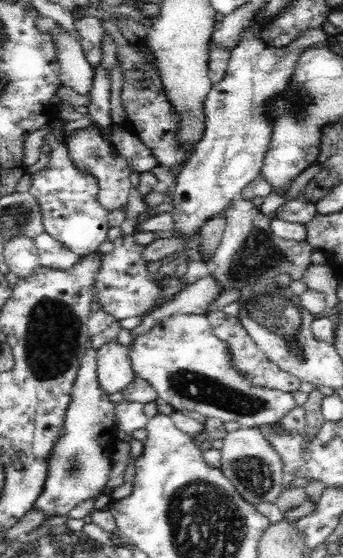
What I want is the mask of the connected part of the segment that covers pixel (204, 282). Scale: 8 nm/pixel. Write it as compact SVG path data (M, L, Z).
M210 274L184 287L173 299L162 303L149 315L144 315L142 323L130 330L132 338L138 338L164 318L172 314L206 315L208 305L216 300L226 289L221 288L219 282Z

